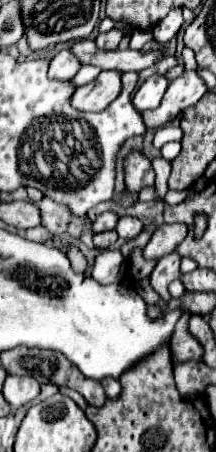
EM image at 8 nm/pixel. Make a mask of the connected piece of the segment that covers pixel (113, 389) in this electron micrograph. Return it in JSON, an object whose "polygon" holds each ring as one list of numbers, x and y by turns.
{"polygon":[[109,378,109,380,103,380,103,382,101,382,101,386,105,388,107,400,115,400,115,398,119,396,119,392,121,392,121,384,119,384,117,380,113,380,113,378]]}

